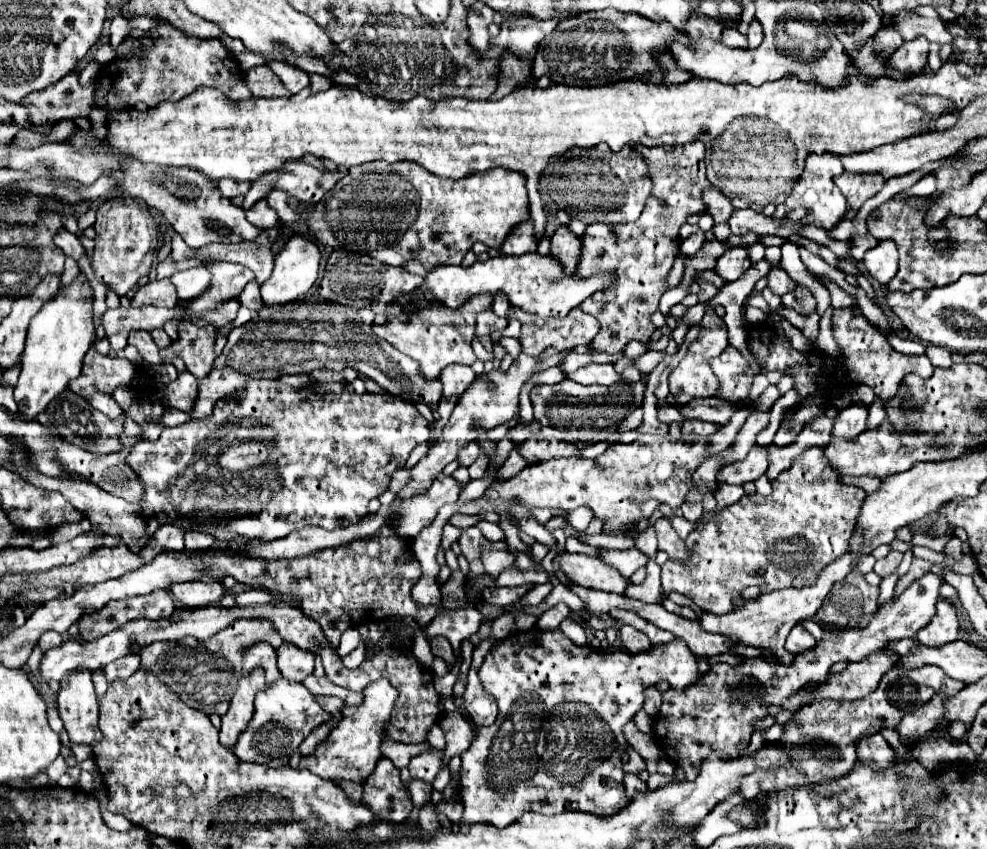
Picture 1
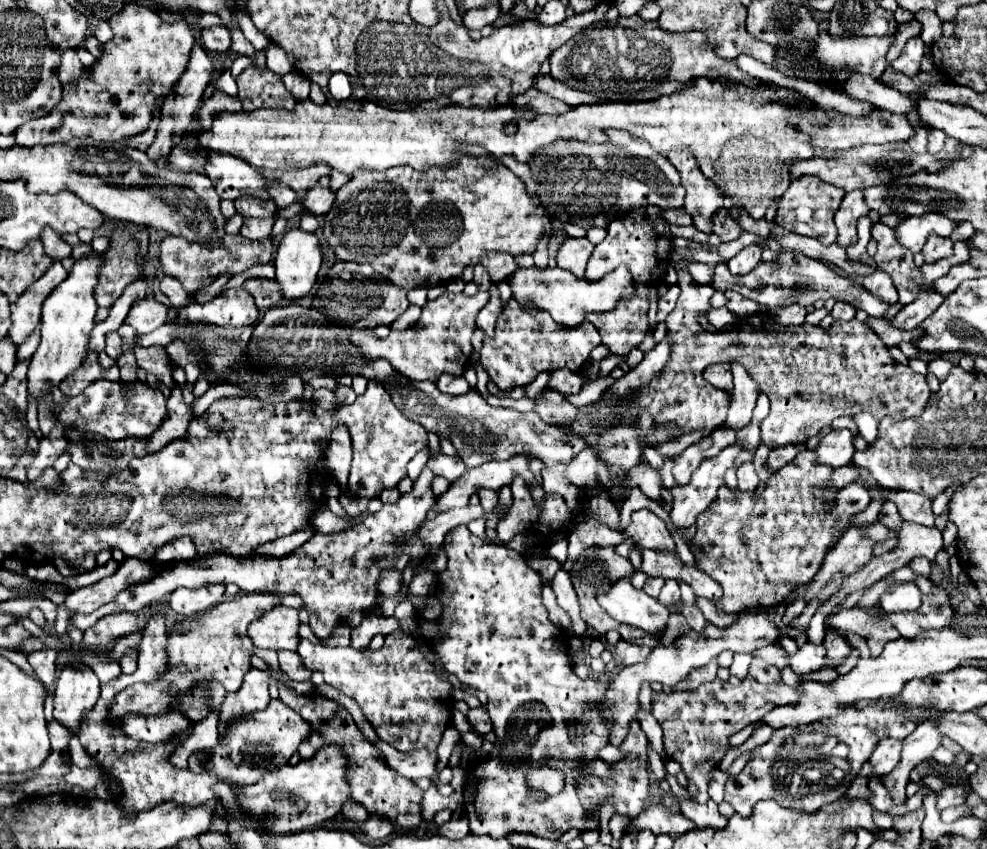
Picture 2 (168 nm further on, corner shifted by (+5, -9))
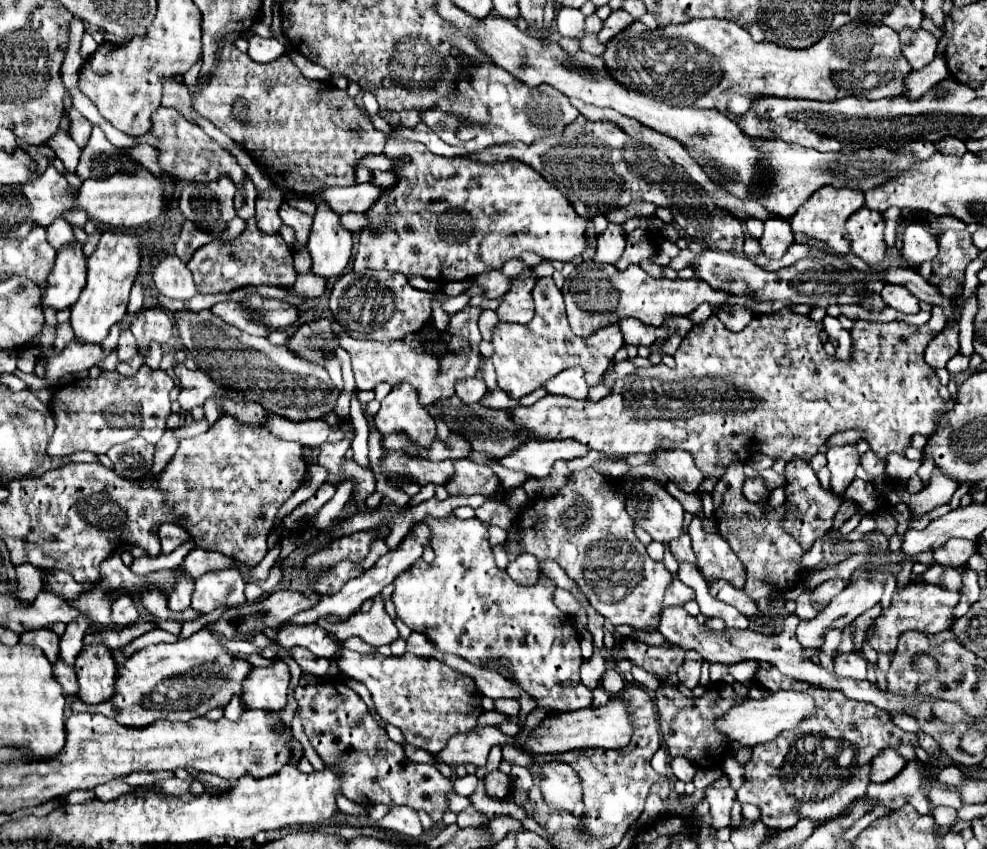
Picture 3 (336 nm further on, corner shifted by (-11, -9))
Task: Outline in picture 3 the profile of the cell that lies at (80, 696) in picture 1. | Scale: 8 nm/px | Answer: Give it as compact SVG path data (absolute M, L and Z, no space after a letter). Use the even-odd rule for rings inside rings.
M104 645L84 647L74 663L78 675L78 699L96 705L112 699L116 689L116 665L112 651Z

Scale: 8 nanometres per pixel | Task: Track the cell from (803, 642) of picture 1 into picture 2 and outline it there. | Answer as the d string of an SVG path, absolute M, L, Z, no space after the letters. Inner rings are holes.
M804 643L804 645L798 649L796 655L788 655L788 661L790 661L790 667L792 667L794 673L804 675L804 673L818 671L818 669L826 667L824 655L826 655L826 649L824 649L822 645Z

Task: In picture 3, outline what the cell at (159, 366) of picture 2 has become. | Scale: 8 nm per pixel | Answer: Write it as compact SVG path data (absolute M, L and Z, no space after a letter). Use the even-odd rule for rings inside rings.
M176 363L174 373L184 387L184 391L178 395L178 403L184 411L192 411L196 405L204 405L210 395L224 395L226 391L216 385L204 371L190 371L184 367L184 363Z

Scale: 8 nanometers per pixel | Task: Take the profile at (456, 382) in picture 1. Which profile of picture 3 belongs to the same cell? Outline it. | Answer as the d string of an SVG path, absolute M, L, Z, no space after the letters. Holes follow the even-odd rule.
M478 377L460 379L460 383L456 383L456 395L462 399L462 403L478 403L486 391L486 383Z

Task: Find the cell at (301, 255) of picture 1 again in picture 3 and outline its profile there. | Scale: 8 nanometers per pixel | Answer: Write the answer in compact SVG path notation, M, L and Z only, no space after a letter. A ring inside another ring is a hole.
M320 205L306 243L312 257L312 273L322 279L336 279L344 273L352 255L352 235L340 225L330 207Z

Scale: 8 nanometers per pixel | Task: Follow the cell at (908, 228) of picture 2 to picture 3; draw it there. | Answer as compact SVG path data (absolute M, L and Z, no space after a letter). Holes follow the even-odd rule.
M910 223L904 231L904 247L902 247L902 259L906 261L906 267L932 261L936 253L938 253L938 243L924 229L924 225Z

